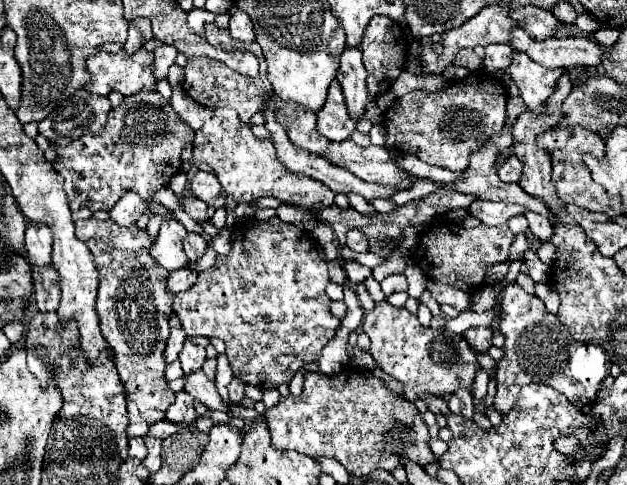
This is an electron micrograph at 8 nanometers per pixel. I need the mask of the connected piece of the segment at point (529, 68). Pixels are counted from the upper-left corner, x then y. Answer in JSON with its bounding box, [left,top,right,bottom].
[509,50,561,112]

